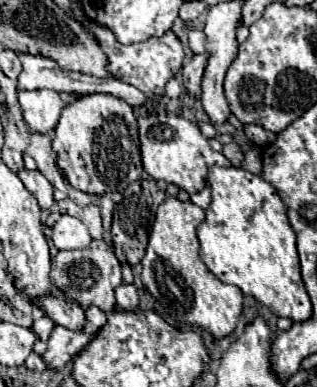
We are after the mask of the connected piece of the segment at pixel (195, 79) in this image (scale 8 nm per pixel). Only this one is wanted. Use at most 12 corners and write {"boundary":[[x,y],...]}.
{"boundary":[[209,53],[193,55],[183,67],[183,85],[201,95],[201,79]]}

